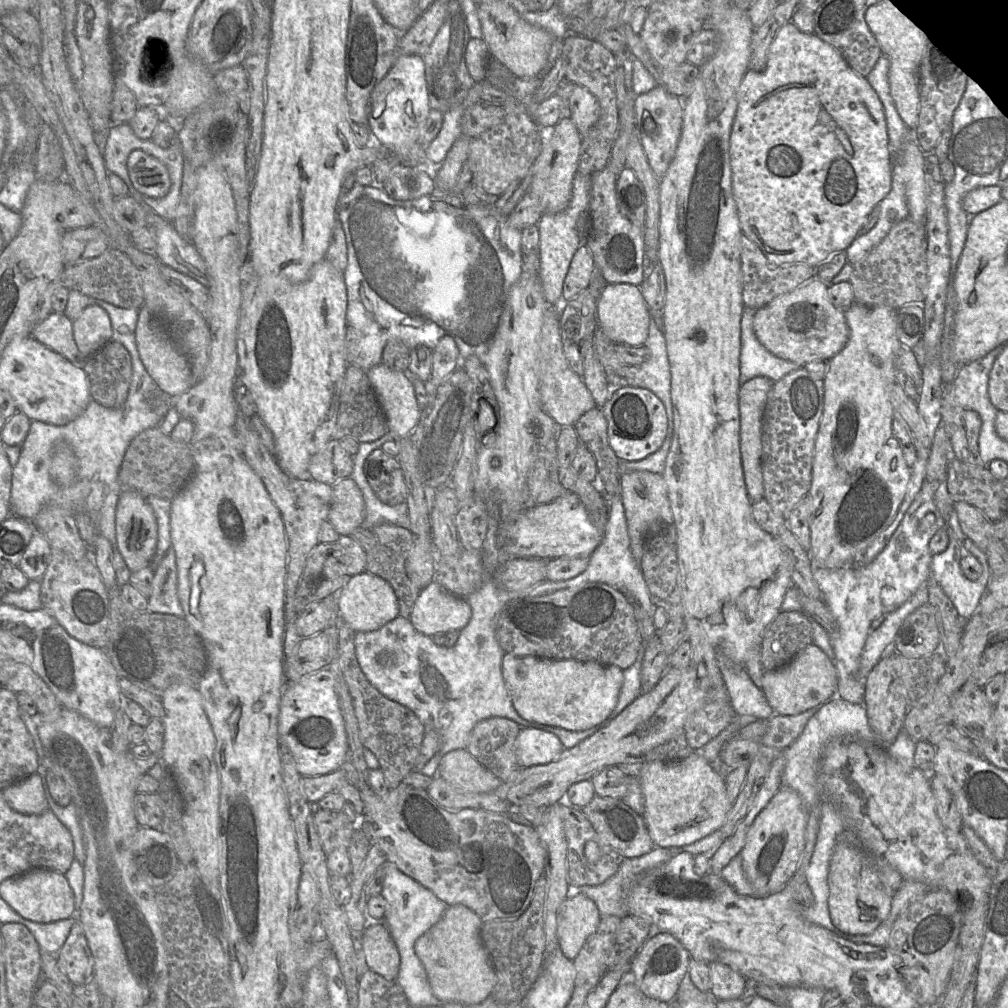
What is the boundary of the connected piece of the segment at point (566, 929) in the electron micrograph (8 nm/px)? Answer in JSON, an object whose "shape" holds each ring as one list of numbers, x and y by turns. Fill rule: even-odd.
{"shape":[[582,893,567,897,558,915,557,938,564,956,574,960,601,920,597,905]]}

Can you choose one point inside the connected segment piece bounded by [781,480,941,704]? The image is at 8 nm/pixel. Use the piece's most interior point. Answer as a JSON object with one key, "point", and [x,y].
{"point":[856,597]}

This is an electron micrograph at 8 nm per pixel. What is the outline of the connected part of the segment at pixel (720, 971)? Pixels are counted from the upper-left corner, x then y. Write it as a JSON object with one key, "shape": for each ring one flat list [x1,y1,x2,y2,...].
{"shape":[[719,962,709,964,709,969,710,993,715,1000,734,1000,743,995,747,980,740,973]]}

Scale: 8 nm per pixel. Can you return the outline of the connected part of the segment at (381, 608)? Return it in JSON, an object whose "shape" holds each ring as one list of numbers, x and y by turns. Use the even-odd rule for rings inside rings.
{"shape":[[364,571,348,578,337,596,339,620,354,632,375,631,399,616,399,604,391,585,383,578]]}

